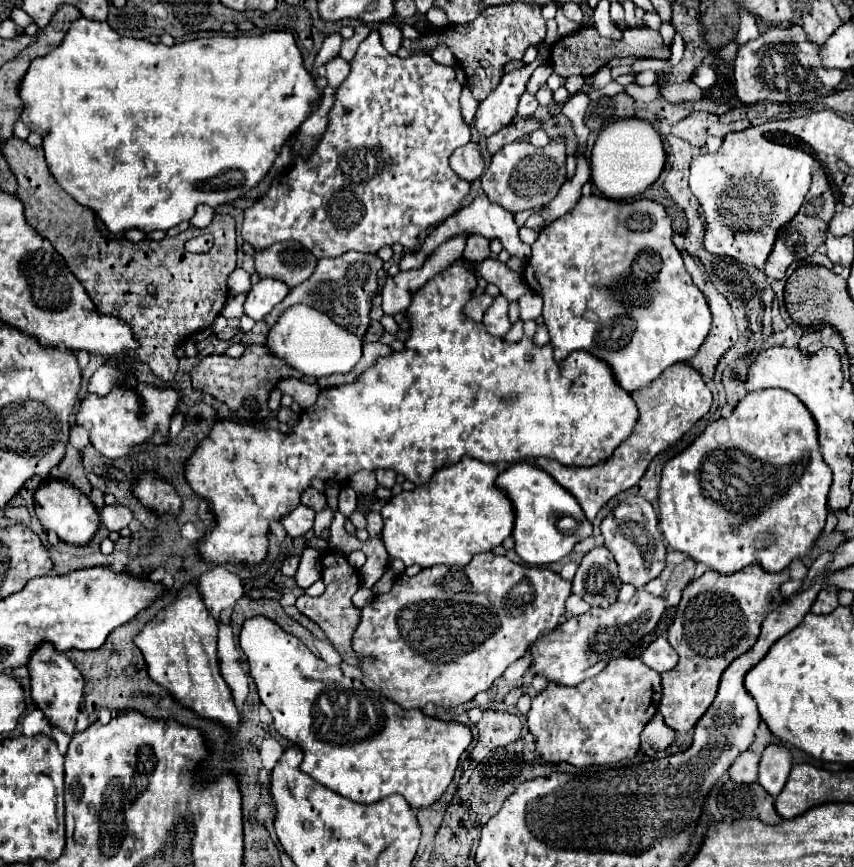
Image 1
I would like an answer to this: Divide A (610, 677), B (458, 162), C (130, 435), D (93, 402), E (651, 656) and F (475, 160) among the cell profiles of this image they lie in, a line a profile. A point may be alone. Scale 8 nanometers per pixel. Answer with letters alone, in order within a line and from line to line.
A
B F
C D
E

